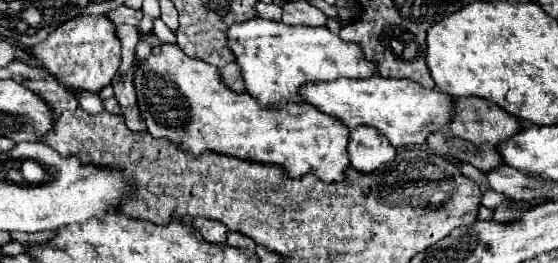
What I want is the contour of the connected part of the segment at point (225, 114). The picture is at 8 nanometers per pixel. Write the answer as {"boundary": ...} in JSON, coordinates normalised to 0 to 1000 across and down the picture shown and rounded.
{"boundary":[[[251,160],[244,175],[244,213],[254,228],[254,251],[240,274],[247,403],[272,517],[308,532],[308,548],[319,548],[319,563],[330,563],[348,593],[376,570],[430,608],[502,624],[523,677],[538,677],[552,654],[570,662],[581,692],[613,692],[620,677],[620,646],[627,639],[627,593],[620,593],[620,532],[627,532],[627,494],[613,479],[606,449],[573,426],[552,388],[502,395],[498,418],[470,411],[444,350],[423,357],[419,342],[405,335],[405,319],[398,319],[391,259],[362,228],[337,221],[319,175],[308,167],[290,167],[290,198],[283,213],[272,213],[269,167]]]}

